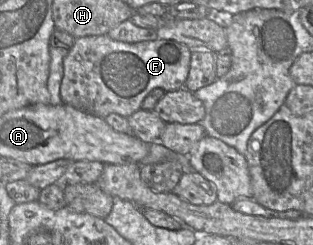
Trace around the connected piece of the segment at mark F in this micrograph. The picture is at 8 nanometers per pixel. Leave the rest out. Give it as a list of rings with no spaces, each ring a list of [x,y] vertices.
[[[107,34],[77,38],[63,60],[61,100],[63,103],[91,115],[105,118],[109,114],[116,113],[128,118],[134,112],[142,109],[144,98],[153,89],[161,88],[167,92],[184,86],[190,69],[191,53],[192,51],[187,45],[169,39],[126,43],[113,40]]]

